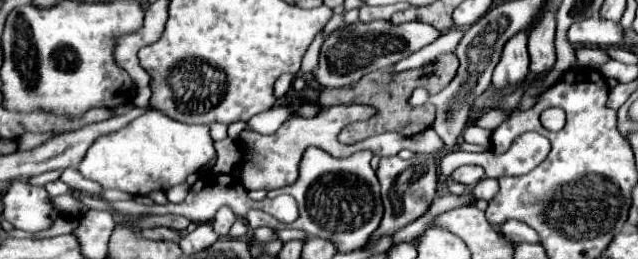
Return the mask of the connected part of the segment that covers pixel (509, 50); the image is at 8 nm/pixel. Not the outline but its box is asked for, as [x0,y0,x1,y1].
[492,31,528,89]

